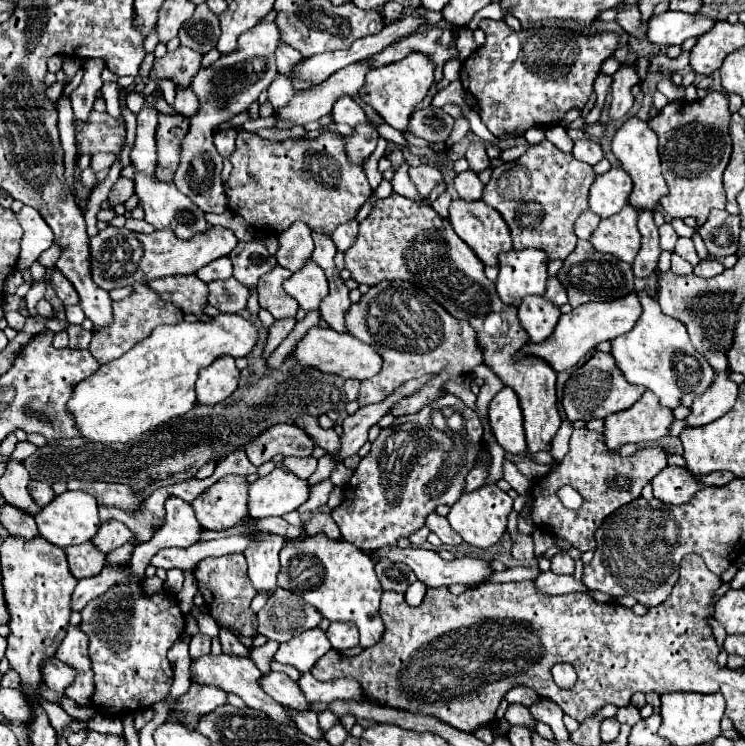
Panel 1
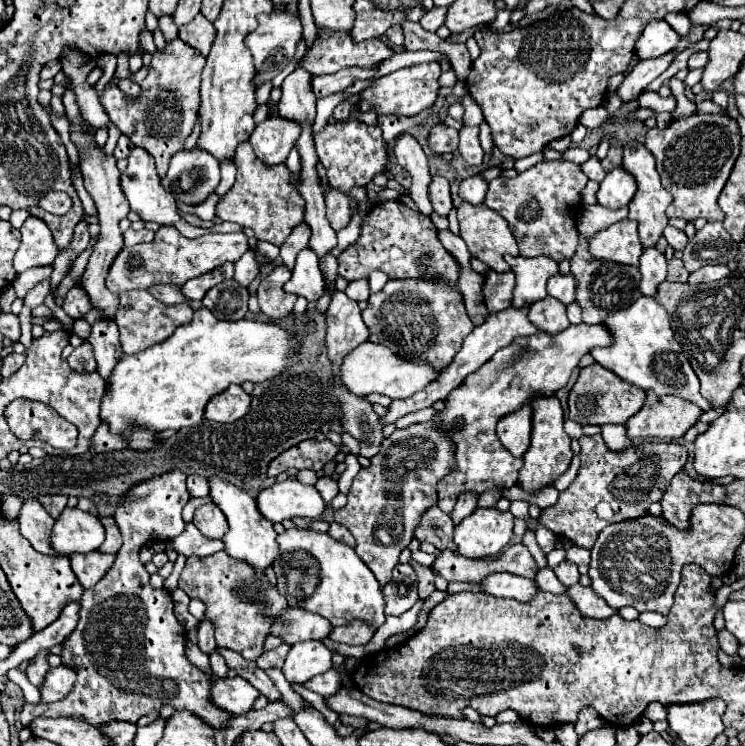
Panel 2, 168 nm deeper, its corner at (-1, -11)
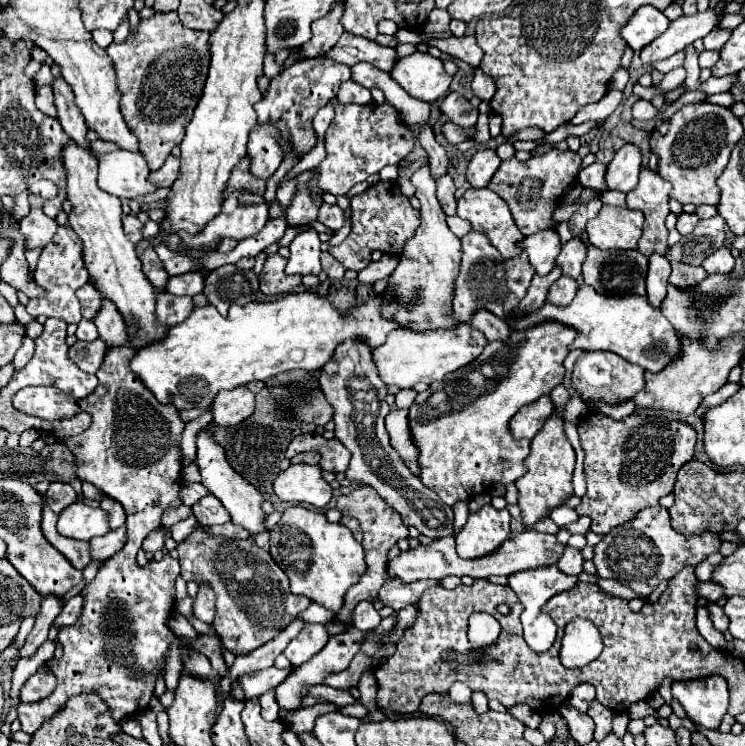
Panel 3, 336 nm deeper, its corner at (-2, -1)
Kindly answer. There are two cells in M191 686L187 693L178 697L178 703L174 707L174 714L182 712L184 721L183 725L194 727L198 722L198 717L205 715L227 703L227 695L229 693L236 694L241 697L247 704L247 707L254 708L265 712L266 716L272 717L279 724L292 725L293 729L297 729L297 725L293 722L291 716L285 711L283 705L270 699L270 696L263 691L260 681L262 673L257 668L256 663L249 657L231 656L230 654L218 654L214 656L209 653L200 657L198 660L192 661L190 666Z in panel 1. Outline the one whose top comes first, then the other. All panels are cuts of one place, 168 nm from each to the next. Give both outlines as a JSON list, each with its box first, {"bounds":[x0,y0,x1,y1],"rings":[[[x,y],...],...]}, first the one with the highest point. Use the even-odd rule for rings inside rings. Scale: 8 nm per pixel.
[{"bounds":[190,653,297,729],"rings":[[[209,653],[198,660],[192,661],[190,677],[191,682],[204,684],[204,686],[219,687],[224,692],[236,694],[245,701],[244,703],[247,704],[247,707],[261,710],[261,712],[265,712],[266,716],[272,717],[279,724],[292,725],[293,729],[297,729],[297,725],[295,725],[291,716],[285,711],[283,705],[270,699],[270,696],[263,691],[260,684],[262,673],[257,668],[254,660],[249,657],[231,656],[224,653],[214,656]]]},{"bounds":[174,682,228,727],"rings":[[[191,682],[187,693],[178,697],[178,703],[174,707],[174,714],[182,712],[183,725],[194,727],[198,717],[205,715],[221,705],[228,704],[228,692],[222,691],[219,687],[204,686]]]}]

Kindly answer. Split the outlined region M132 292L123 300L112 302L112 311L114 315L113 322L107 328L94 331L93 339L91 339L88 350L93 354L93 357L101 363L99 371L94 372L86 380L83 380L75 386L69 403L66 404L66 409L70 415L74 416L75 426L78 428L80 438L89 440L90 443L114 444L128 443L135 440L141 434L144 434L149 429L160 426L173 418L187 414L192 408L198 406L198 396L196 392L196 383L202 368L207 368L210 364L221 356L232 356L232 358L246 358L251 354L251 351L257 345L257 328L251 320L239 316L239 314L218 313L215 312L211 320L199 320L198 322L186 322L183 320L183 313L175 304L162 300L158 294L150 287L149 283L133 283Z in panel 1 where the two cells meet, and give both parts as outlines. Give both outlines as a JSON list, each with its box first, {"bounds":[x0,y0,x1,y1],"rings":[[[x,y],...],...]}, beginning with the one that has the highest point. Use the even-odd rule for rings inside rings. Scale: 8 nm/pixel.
[{"bounds":[88,283,183,364],"rings":[[[133,283],[132,292],[123,300],[112,302],[113,322],[107,328],[94,331],[88,350],[99,363],[106,364],[123,356],[135,344],[148,338],[159,325],[173,325],[183,321],[183,313],[175,304],[162,300],[149,283]]]},{"bounds":[66,312,257,444],"rings":[[[215,312],[211,320],[186,322],[173,325],[156,326],[148,338],[141,340],[133,349],[120,358],[106,362],[86,380],[75,386],[66,409],[74,416],[75,426],[80,438],[90,443],[114,444],[128,443],[135,440],[149,429],[160,426],[173,418],[187,414],[198,406],[196,383],[202,368],[221,356],[246,358],[257,345],[257,328],[251,320],[239,314]]]}]

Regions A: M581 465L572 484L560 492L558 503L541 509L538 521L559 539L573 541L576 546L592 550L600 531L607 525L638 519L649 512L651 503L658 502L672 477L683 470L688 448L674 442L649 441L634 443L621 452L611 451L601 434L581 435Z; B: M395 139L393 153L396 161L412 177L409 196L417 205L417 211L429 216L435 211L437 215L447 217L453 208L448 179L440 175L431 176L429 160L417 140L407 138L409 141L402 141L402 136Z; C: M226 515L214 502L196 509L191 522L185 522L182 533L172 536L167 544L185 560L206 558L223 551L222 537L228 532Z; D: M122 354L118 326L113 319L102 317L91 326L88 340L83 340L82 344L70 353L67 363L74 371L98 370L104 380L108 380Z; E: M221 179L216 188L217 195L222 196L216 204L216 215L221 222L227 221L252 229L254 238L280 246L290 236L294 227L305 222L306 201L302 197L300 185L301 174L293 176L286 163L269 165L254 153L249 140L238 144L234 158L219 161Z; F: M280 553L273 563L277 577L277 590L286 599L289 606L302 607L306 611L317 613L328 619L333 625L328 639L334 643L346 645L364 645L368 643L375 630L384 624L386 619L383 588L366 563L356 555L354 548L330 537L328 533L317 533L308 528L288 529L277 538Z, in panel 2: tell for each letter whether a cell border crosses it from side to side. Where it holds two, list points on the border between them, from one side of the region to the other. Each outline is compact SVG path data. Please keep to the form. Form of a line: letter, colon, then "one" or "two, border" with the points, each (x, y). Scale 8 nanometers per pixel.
A: one
B: two, border (432, 176), (427, 186), (427, 194), (433, 210)
C: two, border (191, 521), (208, 538), (220, 540)
D: two, border (87, 340), (92, 348), (97, 369)
E: two, border (233, 158), (232, 160), (236, 168), (234, 180), (222, 196)
F: two, border (333, 626), (345, 625), (358, 618), (374, 630)

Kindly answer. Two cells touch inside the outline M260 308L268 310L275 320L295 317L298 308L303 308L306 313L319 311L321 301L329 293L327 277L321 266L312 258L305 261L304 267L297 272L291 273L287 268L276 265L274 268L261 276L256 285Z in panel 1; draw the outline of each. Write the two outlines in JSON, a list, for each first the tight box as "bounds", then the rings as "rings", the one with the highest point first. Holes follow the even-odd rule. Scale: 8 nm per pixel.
[{"bounds":[283,258,329,313],"rings":[[[308,258],[304,267],[285,280],[283,288],[306,313],[319,311],[321,301],[329,293],[325,271],[312,258]]]},{"bounds":[257,265,300,320],"rings":[[[276,265],[257,282],[260,308],[268,310],[275,320],[295,317],[300,308],[297,301],[283,288],[283,283],[291,275],[290,270]]]}]

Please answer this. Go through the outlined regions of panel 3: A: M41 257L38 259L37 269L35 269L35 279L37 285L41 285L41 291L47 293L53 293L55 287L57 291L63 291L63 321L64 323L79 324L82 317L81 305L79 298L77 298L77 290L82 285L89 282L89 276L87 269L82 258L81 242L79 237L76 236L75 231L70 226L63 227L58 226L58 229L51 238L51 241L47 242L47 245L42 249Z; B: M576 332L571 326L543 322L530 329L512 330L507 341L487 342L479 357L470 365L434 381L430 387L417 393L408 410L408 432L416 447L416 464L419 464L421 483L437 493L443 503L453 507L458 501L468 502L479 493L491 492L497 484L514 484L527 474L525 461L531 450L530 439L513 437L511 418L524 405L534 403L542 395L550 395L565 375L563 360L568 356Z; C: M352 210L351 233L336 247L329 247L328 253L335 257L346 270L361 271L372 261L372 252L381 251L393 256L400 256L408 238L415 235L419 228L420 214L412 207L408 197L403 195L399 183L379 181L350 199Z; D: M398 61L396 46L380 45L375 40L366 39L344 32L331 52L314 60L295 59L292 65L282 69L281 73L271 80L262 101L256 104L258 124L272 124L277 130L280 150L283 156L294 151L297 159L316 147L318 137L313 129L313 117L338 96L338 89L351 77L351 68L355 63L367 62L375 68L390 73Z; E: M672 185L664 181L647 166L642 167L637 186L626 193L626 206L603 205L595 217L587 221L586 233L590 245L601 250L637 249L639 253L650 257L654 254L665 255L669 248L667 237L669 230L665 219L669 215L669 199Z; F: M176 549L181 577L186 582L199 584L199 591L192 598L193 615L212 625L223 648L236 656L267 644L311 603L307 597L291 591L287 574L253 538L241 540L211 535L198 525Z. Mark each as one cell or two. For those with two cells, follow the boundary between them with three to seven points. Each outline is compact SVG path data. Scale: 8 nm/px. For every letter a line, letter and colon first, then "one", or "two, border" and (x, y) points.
A: one
B: one
C: one
D: two, border (323, 56), (343, 62), (349, 67)
E: two, border (625, 206), (637, 209), (643, 215), (641, 235), (638, 238), (636, 248)
F: two, border (199, 584), (206, 583), (215, 595), (215, 613), (212, 624)

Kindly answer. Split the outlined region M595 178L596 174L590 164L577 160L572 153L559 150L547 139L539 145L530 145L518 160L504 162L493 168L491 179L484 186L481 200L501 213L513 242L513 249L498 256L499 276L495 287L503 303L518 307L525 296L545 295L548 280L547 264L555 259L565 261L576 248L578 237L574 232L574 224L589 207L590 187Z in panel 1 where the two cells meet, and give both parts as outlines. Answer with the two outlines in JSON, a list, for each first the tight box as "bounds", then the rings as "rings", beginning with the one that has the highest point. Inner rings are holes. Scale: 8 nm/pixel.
[{"bounds":[481,139,595,261],"rings":[[[545,139],[539,145],[530,145],[518,160],[493,168],[481,200],[503,216],[514,250],[539,249],[550,261],[565,261],[576,248],[578,237],[574,224],[589,207],[590,187],[595,178],[590,164],[577,160],[572,153],[559,150]]]},{"bounds":[495,248,549,307],"rings":[[[533,248],[499,255],[495,287],[501,301],[518,307],[525,296],[545,295],[549,262],[545,252]]]}]

